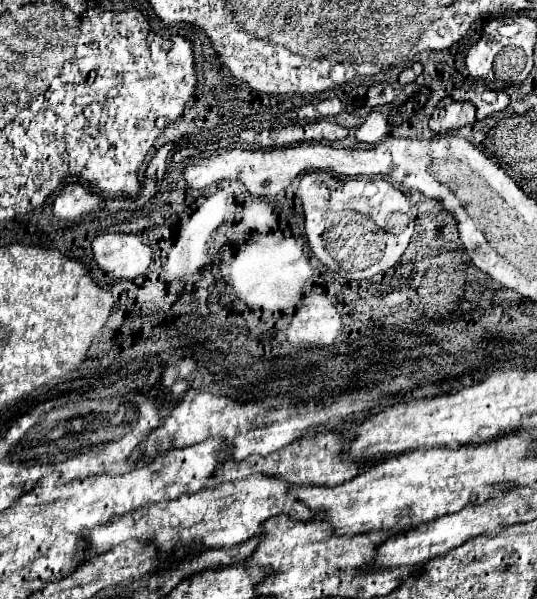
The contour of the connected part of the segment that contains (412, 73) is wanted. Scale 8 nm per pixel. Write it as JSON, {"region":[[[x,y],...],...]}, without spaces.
{"region":[[[415,63],[415,65],[411,65],[409,69],[405,69],[405,71],[401,71],[401,73],[399,73],[399,83],[401,83],[401,85],[407,85],[407,83],[415,81],[415,79],[421,75],[421,71],[423,71],[421,63]]]}

